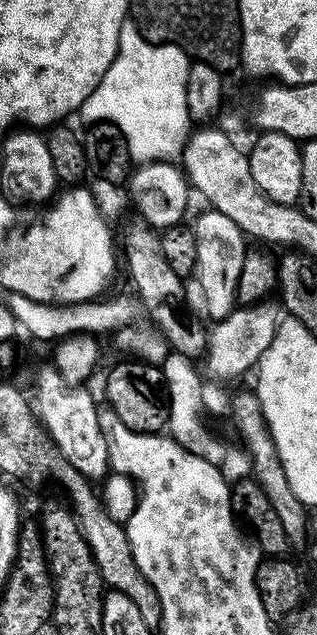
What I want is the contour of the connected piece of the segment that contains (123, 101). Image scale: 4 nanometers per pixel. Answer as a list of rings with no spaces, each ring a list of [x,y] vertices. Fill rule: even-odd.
[[[134,22],[124,23],[119,34],[119,51],[115,54],[113,65],[109,65],[97,89],[93,89],[93,93],[89,93],[89,97],[83,102],[81,116],[83,115],[84,124],[112,123],[117,125],[117,129],[121,129],[121,133],[127,139],[131,158],[136,164],[178,160],[182,156],[183,147],[187,144],[189,132],[193,127],[193,120],[187,111],[185,101],[188,66],[189,57],[185,52],[170,45],[151,43],[139,32]]]

